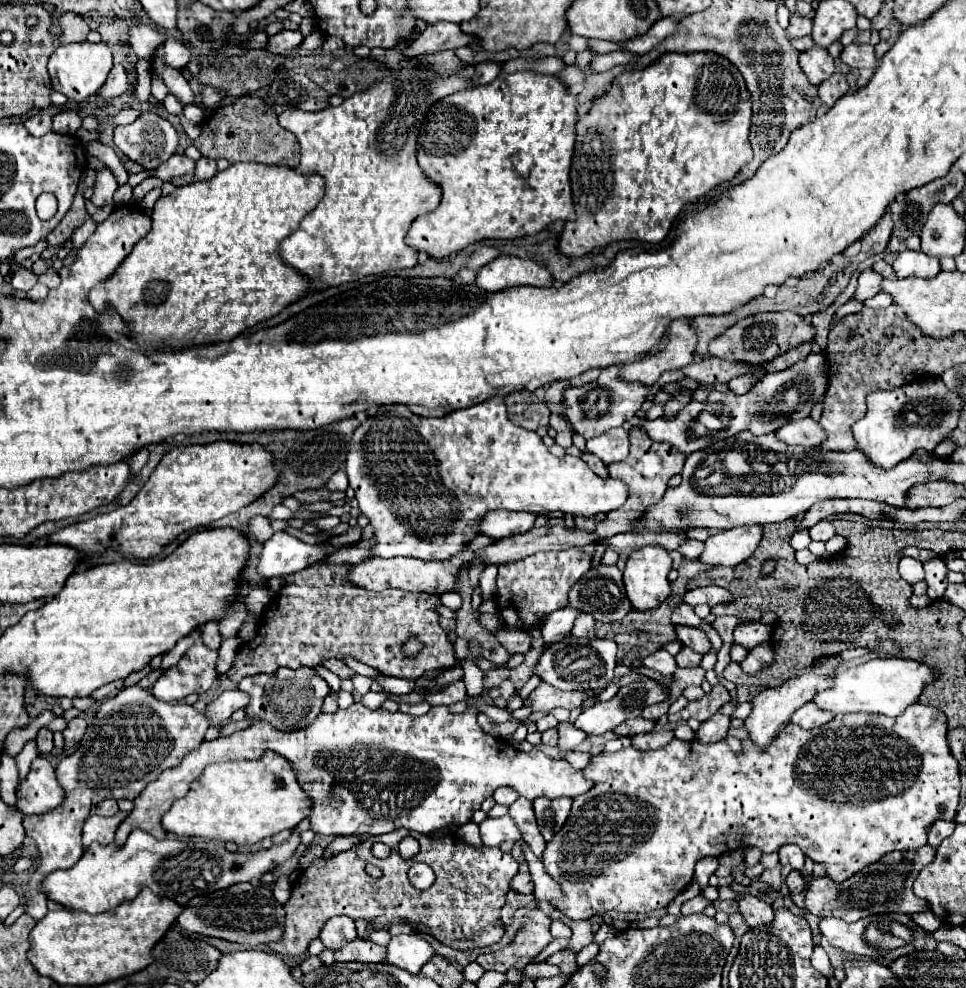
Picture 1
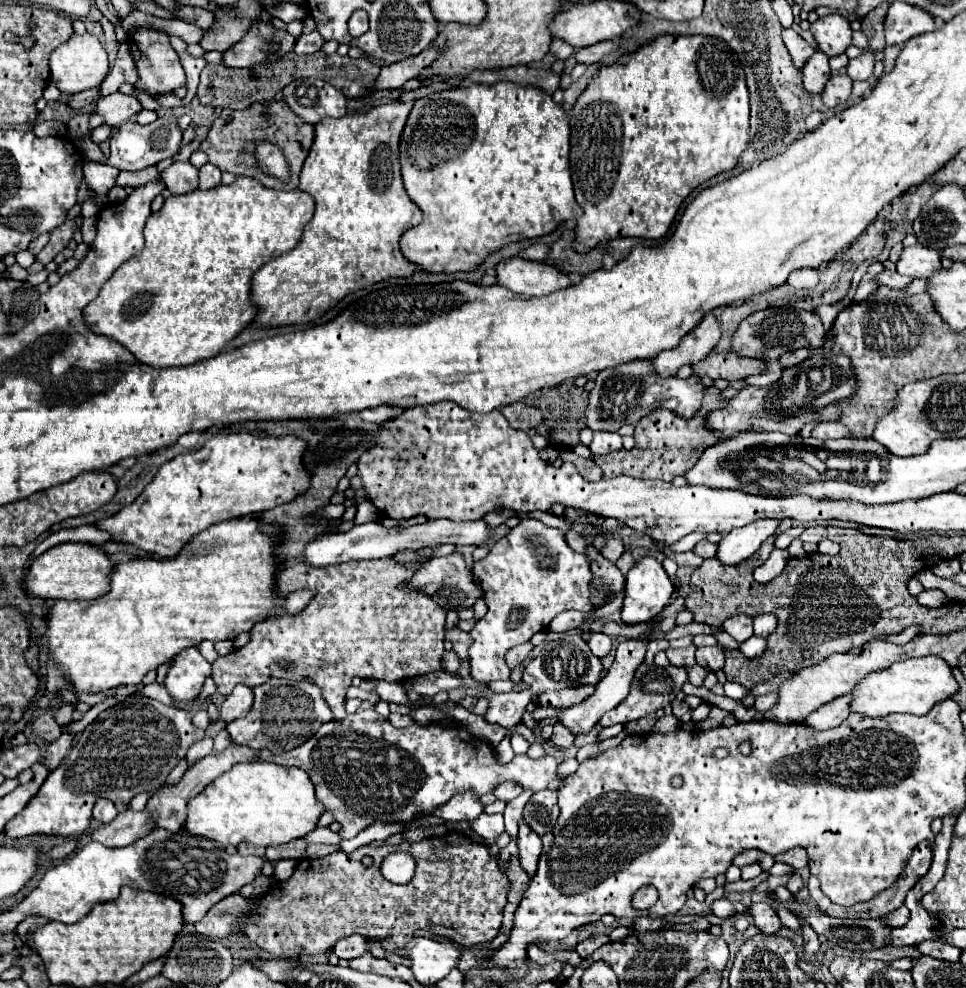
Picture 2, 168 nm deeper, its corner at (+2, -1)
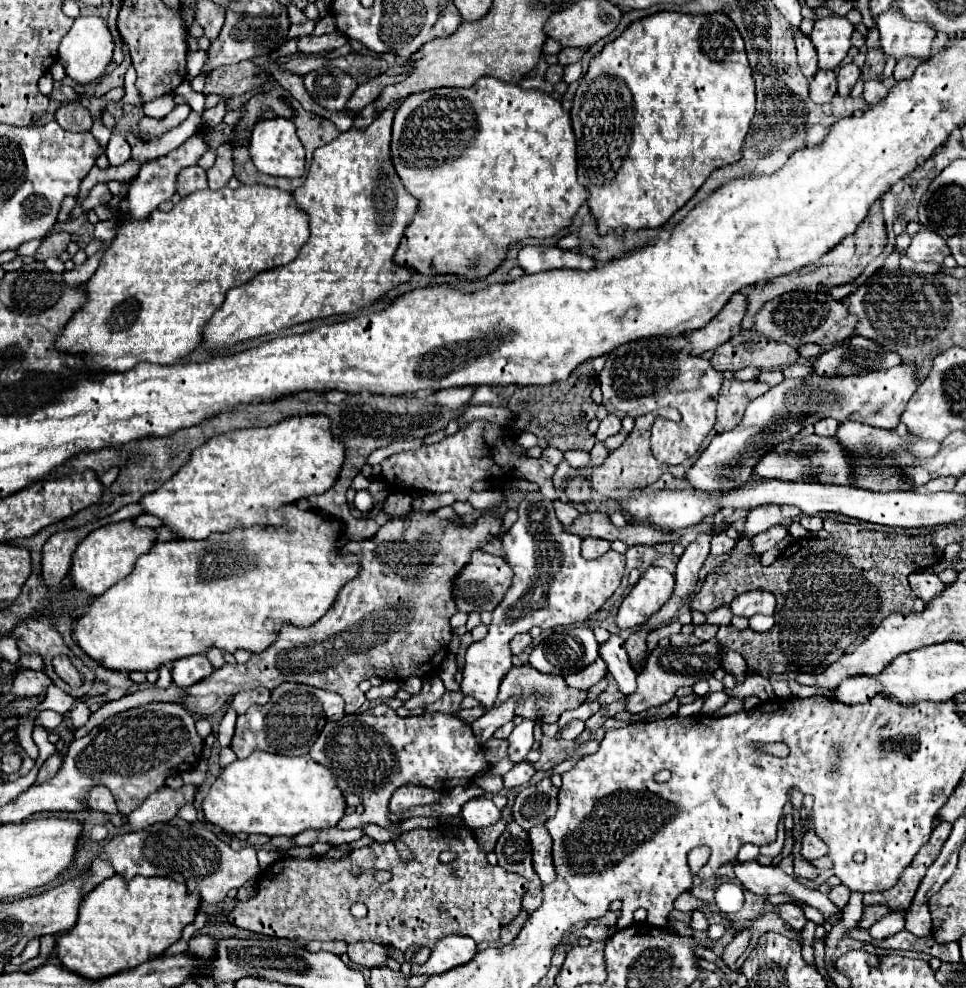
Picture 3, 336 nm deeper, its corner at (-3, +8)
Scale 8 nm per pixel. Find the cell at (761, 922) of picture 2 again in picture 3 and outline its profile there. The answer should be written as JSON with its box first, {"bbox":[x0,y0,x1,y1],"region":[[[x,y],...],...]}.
{"bbox":[777,904,805,930],"region":[[[779,904],[777,906],[777,912],[779,912],[779,918],[785,922],[785,924],[789,924],[791,928],[795,928],[795,930],[803,930],[803,926],[805,926],[805,916],[803,916],[803,912],[795,906],[795,904]]]}

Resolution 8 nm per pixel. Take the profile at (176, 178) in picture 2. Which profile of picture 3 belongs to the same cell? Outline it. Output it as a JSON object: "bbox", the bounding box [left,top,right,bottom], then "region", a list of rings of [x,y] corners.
{"bbox":[177,166,207,196],"region":[[[189,166],[189,168],[183,168],[177,176],[177,192],[181,196],[187,196],[191,192],[197,192],[197,190],[205,190],[207,188],[207,172],[201,168],[201,166]]]}

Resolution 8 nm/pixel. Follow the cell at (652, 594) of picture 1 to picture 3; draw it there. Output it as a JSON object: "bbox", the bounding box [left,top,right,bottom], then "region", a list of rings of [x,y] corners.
{"bbox":[617,566,673,628],"region":[[[649,566],[639,582],[631,588],[623,604],[619,606],[617,626],[619,628],[633,628],[641,626],[649,620],[653,612],[657,612],[669,594],[673,592],[673,574],[661,566]]]}

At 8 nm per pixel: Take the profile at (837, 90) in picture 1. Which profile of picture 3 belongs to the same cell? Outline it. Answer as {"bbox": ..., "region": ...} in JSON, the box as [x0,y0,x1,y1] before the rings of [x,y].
{"bbox":[837,62,861,96],"region":[[[853,62],[843,64],[843,66],[839,68],[839,72],[837,72],[837,84],[839,84],[837,94],[839,94],[839,96],[849,96],[851,88],[855,86],[855,82],[857,82],[859,76],[861,76],[861,70],[859,70]]]}

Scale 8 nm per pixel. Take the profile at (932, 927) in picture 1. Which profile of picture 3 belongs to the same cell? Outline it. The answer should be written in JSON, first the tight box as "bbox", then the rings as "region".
{"bbox":[859,906,905,928],"region":[[[869,906],[869,908],[863,912],[863,918],[859,920],[859,926],[863,926],[863,928],[871,928],[879,918],[883,918],[883,916],[891,914],[891,912],[899,912],[901,916],[905,916],[903,910],[889,910],[887,906]]]}

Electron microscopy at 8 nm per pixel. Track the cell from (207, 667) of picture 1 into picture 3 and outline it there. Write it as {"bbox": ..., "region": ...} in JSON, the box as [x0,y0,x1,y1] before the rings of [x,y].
{"bbox":[173,654,213,688],"region":[[[195,654],[195,656],[187,656],[181,658],[177,662],[173,662],[173,682],[179,688],[189,688],[193,684],[197,684],[199,680],[203,680],[205,676],[209,676],[213,672],[213,666],[209,664],[209,658],[205,654]]]}

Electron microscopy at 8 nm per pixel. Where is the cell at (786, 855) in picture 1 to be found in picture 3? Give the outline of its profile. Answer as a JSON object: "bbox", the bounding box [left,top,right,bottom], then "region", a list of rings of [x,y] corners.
{"bbox":[801,831,827,860],"region":[[[806,831],[801,840],[801,856],[805,860],[815,860],[827,854],[827,846],[825,842],[821,842],[814,831]]]}

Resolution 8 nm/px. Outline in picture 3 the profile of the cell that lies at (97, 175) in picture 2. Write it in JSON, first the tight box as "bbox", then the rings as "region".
{"bbox":[105,134,131,166],"region":[[[113,134],[107,148],[105,148],[105,154],[107,154],[111,166],[121,166],[131,158],[131,146],[125,142],[123,136]]]}

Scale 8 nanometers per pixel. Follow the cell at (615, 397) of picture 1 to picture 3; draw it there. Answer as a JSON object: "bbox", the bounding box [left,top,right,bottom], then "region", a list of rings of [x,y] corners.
{"bbox":[599,336,723,464],"region":[[[685,336],[643,338],[641,342],[619,346],[607,356],[605,368],[599,374],[599,384],[603,390],[601,404],[609,414],[619,418],[641,416],[665,406],[673,406],[683,414],[683,422],[659,418],[653,424],[651,450],[663,464],[683,464],[699,450],[699,444],[715,424],[715,404],[721,382],[723,374],[713,370],[709,360],[689,358],[689,344],[685,342]]]}

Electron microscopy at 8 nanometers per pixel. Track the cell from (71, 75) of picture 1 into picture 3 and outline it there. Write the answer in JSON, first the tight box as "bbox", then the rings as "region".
{"bbox":[59,14,113,86],"region":[[[95,14],[75,18],[75,24],[59,44],[59,62],[65,68],[65,74],[73,78],[77,84],[87,86],[105,74],[111,60],[113,60],[113,40],[105,20]]]}

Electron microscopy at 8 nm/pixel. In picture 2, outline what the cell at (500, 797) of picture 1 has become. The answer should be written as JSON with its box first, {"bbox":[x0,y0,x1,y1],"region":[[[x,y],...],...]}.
{"bbox":[494,781,522,801],"region":[[[508,781],[508,783],[500,783],[496,789],[494,789],[494,795],[500,799],[500,801],[512,801],[512,799],[516,799],[518,795],[522,793],[522,787],[518,785],[518,783],[512,783],[512,781]]]}

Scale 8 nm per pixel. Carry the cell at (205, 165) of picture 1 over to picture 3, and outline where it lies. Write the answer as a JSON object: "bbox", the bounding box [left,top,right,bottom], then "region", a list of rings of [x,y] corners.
{"bbox":[207,144,233,190],"region":[[[223,144],[217,150],[217,160],[215,164],[207,170],[209,176],[209,188],[219,190],[221,186],[227,184],[227,180],[233,176],[233,156],[231,156],[231,146]]]}

